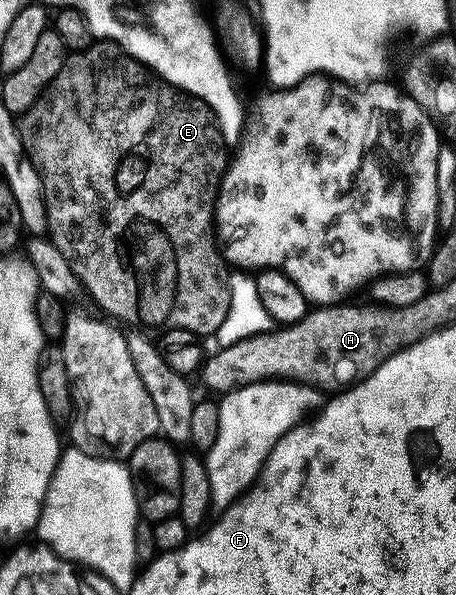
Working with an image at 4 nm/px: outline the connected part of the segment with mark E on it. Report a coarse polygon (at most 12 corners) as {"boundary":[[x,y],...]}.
{"boundary":[[118,44],[19,116],[113,320],[217,334],[215,111]]}

